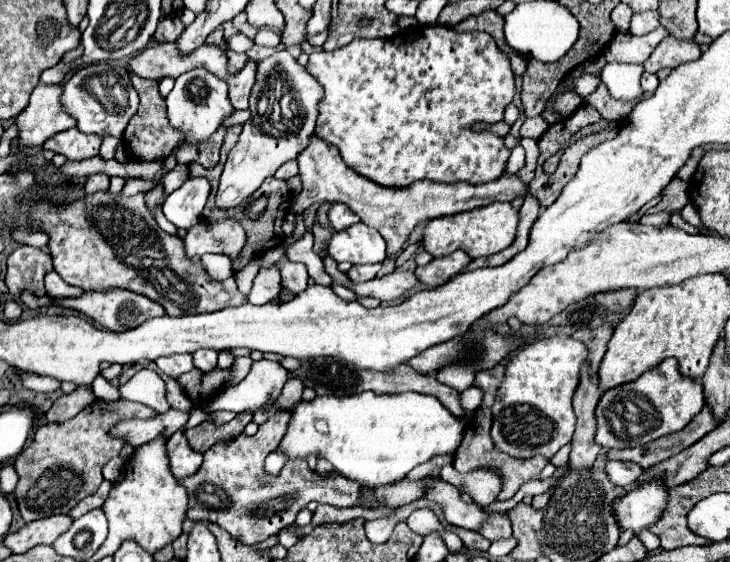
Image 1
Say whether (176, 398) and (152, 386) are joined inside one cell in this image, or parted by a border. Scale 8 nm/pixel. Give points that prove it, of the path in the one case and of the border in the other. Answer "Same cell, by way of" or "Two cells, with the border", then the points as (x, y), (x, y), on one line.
Two cells, with the border (165, 385), (166, 400), (168, 401), (168, 404), (170, 404), (171, 407)

